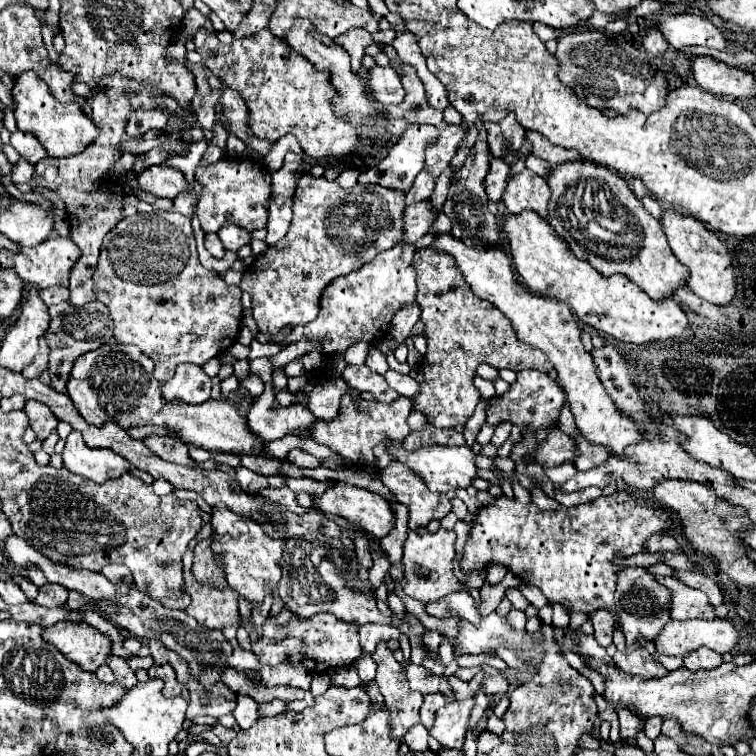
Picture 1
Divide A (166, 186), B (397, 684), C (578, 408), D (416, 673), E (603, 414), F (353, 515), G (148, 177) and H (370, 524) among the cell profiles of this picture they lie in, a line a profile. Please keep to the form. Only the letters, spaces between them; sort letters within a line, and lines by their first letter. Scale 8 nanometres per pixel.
A G
B
C E
D
F H

